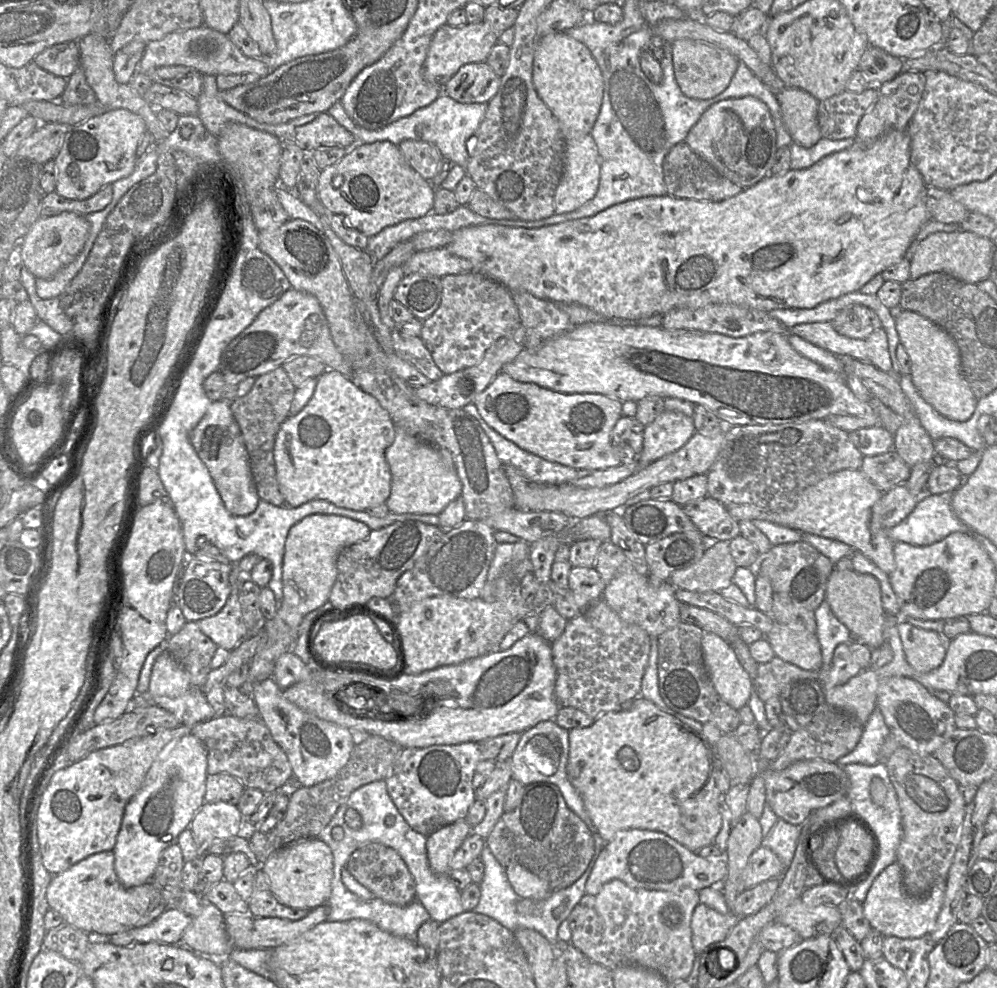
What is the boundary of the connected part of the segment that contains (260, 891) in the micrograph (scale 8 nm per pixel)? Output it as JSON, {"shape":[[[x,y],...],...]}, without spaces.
{"shape":[[[256,871],[254,890],[247,901],[253,918],[276,917],[298,921],[308,915],[309,909],[298,909],[280,903],[271,891],[264,871]]]}

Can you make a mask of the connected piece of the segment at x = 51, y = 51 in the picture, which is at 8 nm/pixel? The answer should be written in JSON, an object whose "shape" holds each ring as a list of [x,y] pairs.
{"shape":[[[67,41],[46,48],[33,61],[42,69],[64,78],[69,78],[80,65],[77,41]]]}

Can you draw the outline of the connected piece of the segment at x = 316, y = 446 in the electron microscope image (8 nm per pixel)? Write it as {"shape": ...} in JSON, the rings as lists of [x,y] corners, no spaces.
{"shape":[[[326,370],[317,380],[312,397],[304,408],[280,426],[274,444],[276,479],[285,505],[296,508],[312,500],[325,500],[338,507],[367,511],[386,503],[391,493],[391,472],[386,450],[393,444],[396,426],[387,410],[351,378]]]}

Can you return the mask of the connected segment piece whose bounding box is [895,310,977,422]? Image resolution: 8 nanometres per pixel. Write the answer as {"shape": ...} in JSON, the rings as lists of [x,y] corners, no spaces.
{"shape":[[[902,310],[895,323],[900,343],[910,357],[910,374],[919,394],[947,419],[957,422],[969,420],[976,409],[977,399],[963,376],[961,353],[954,338],[935,323],[913,311]]]}

